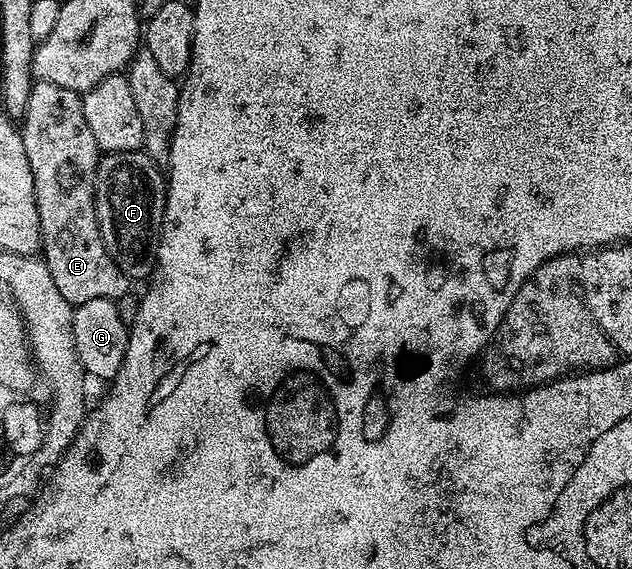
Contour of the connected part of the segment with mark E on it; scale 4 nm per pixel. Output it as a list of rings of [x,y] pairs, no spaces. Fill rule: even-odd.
[[[35,81],[30,89],[26,110],[20,119],[20,129],[24,140],[24,152],[28,152],[28,168],[32,168],[32,180],[36,188],[36,208],[40,212],[42,229],[41,257],[48,272],[52,272],[52,281],[60,291],[60,296],[75,307],[88,304],[88,300],[113,298],[131,293],[132,282],[114,263],[108,248],[102,239],[98,227],[98,217],[94,207],[94,177],[98,171],[100,151],[88,120],[84,120],[82,94],[77,90],[60,88],[60,84]]]

